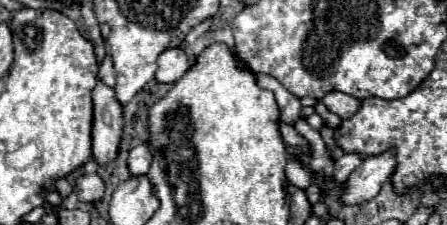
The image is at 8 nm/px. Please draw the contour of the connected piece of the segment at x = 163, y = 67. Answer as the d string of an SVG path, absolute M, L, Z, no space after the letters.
M182 47L176 49L166 49L158 57L158 71L156 71L156 81L158 83L176 83L184 71L190 67L190 61L184 53Z

